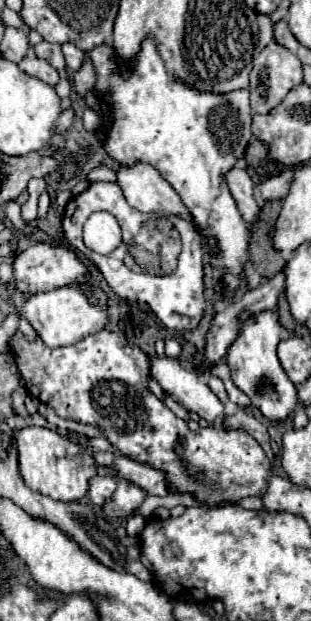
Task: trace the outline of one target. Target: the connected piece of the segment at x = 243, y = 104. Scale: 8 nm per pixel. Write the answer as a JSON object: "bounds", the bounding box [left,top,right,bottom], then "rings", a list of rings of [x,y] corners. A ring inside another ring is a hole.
{"bounds":[86,37,254,297],"rings":[[[148,37],[148,39],[144,39],[144,43],[140,45],[140,53],[136,55],[136,59],[132,59],[130,61],[130,65],[126,63],[126,61],[122,61],[118,55],[116,55],[116,51],[114,51],[114,47],[110,45],[110,43],[104,43],[104,45],[100,45],[100,47],[94,47],[92,51],[88,51],[86,53],[86,57],[88,59],[92,59],[92,65],[94,65],[94,71],[96,71],[96,85],[94,85],[94,89],[100,93],[98,97],[108,105],[108,109],[110,109],[110,115],[108,115],[108,131],[106,131],[106,153],[116,161],[116,163],[120,163],[120,165],[124,165],[124,167],[132,167],[132,163],[148,163],[148,165],[152,165],[152,167],[156,167],[156,171],[160,171],[160,175],[176,189],[176,193],[182,197],[182,201],[184,201],[184,205],[190,209],[190,213],[192,213],[192,217],[194,217],[194,223],[198,225],[198,229],[200,229],[200,233],[204,233],[204,235],[214,235],[216,239],[218,239],[218,249],[220,249],[220,253],[216,255],[216,257],[210,257],[210,263],[212,263],[212,267],[216,267],[216,269],[220,269],[222,271],[222,279],[224,279],[224,283],[228,285],[228,289],[226,289],[226,297],[230,297],[232,295],[232,291],[238,287],[238,275],[240,275],[240,271],[242,271],[242,267],[244,267],[244,263],[246,263],[246,259],[248,259],[248,225],[244,223],[244,219],[240,217],[240,213],[238,213],[238,209],[236,209],[236,203],[234,203],[234,199],[232,199],[232,195],[230,195],[230,191],[228,191],[228,183],[226,183],[226,179],[224,179],[224,175],[236,165],[236,161],[238,159],[242,159],[244,155],[246,155],[246,147],[248,147],[248,143],[250,143],[250,139],[254,137],[252,135],[252,113],[250,113],[250,103],[248,103],[248,95],[250,95],[250,91],[248,89],[240,89],[240,91],[228,91],[228,93],[224,93],[224,95],[216,95],[216,93],[208,93],[208,91],[196,91],[194,87],[188,87],[186,83],[180,83],[180,79],[176,79],[176,77],[172,77],[172,75],[168,75],[168,69],[164,67],[164,61],[160,59],[160,53],[156,51],[156,41],[152,39],[152,37]]]}

